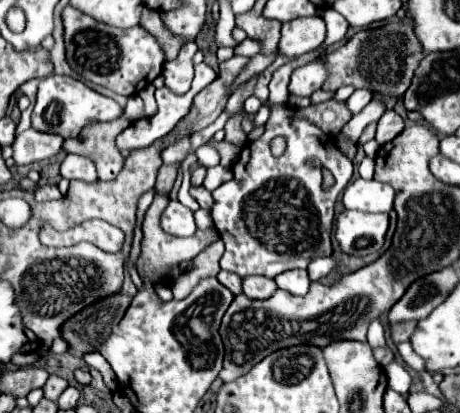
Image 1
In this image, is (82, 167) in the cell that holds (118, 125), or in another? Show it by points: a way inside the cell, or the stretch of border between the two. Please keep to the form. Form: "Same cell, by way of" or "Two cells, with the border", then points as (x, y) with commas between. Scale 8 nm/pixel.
Two cells, with the border (69, 153), (76, 153), (93, 160), (99, 180)

